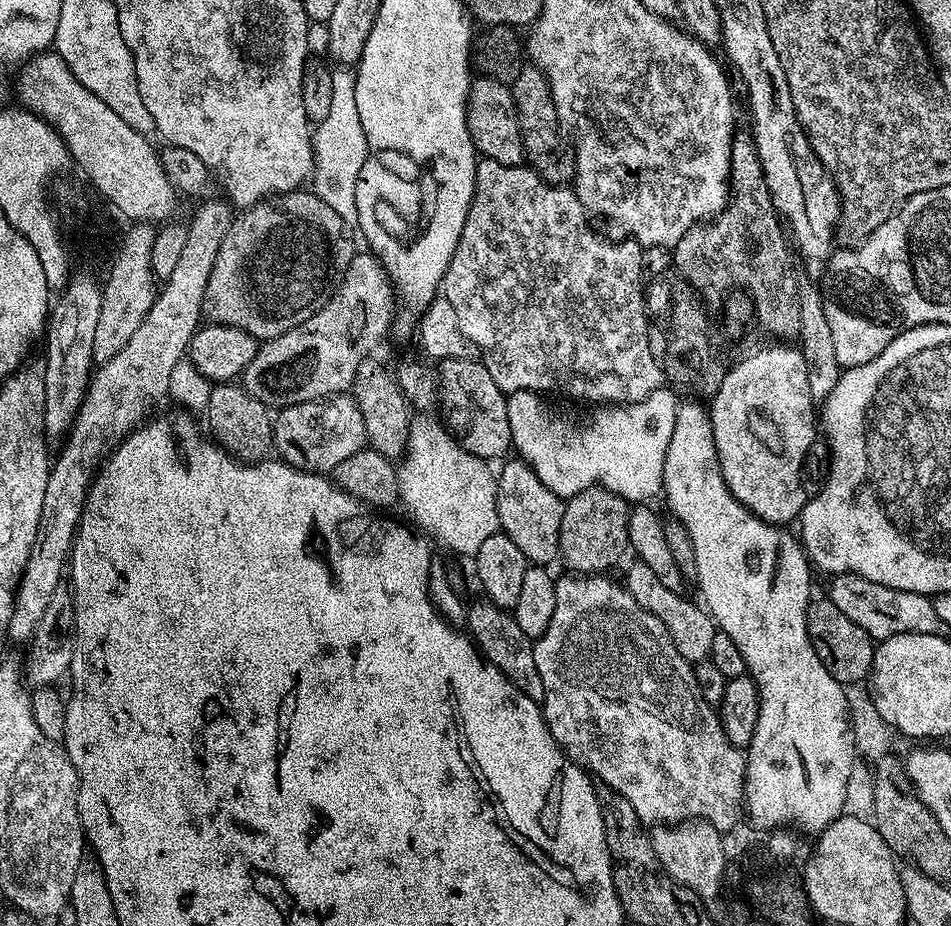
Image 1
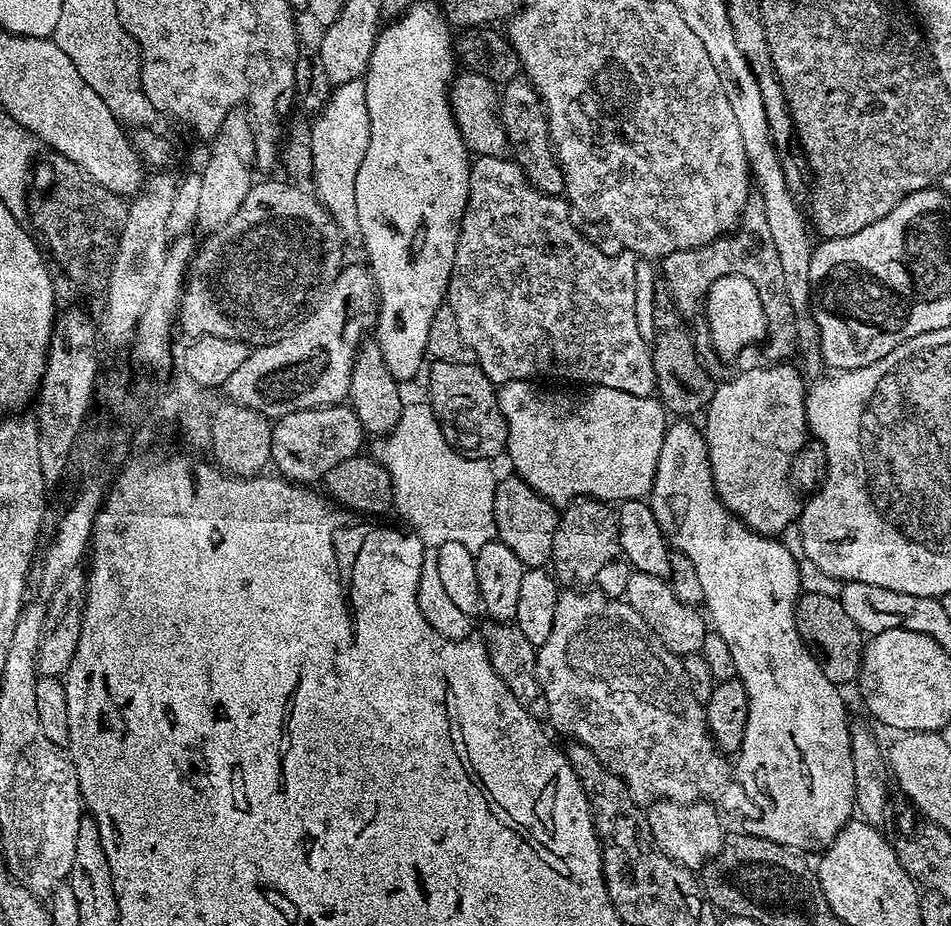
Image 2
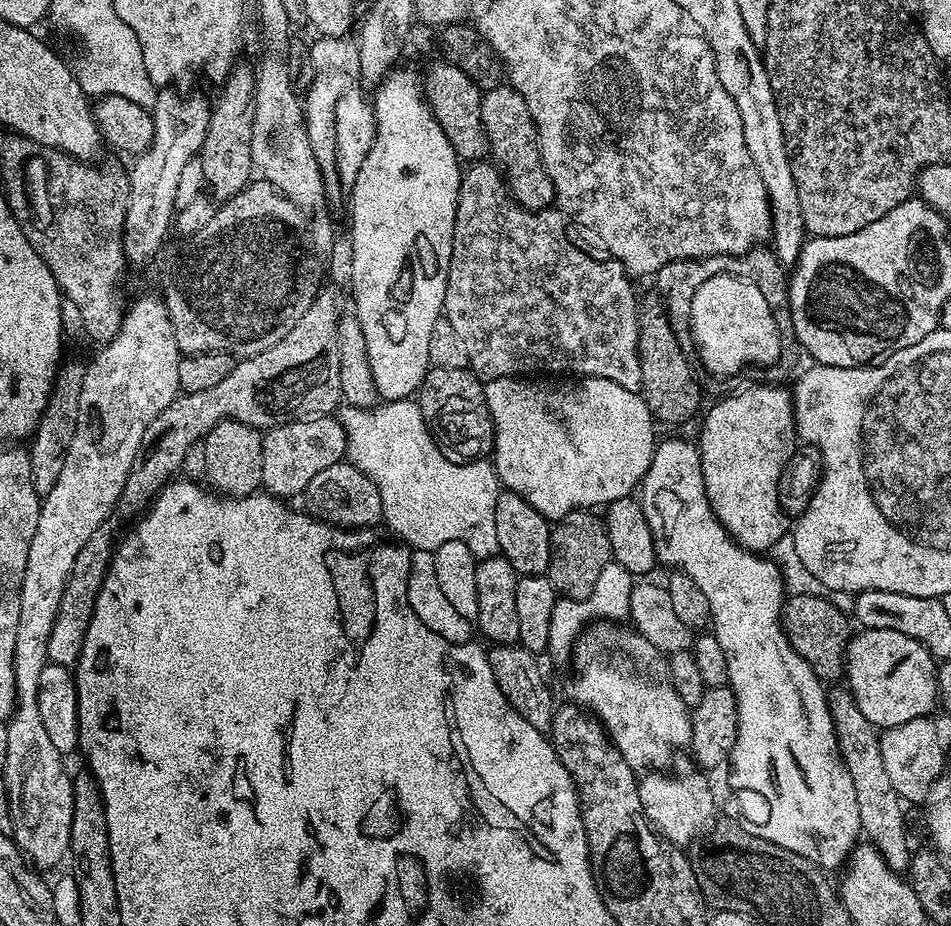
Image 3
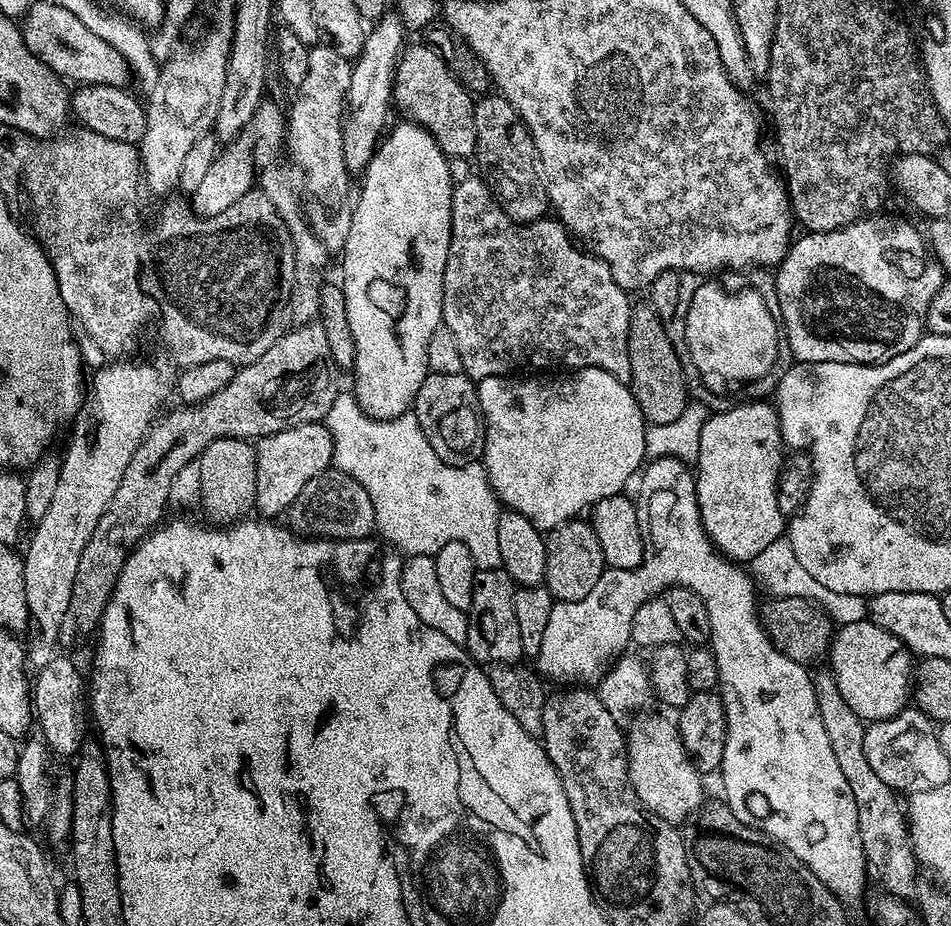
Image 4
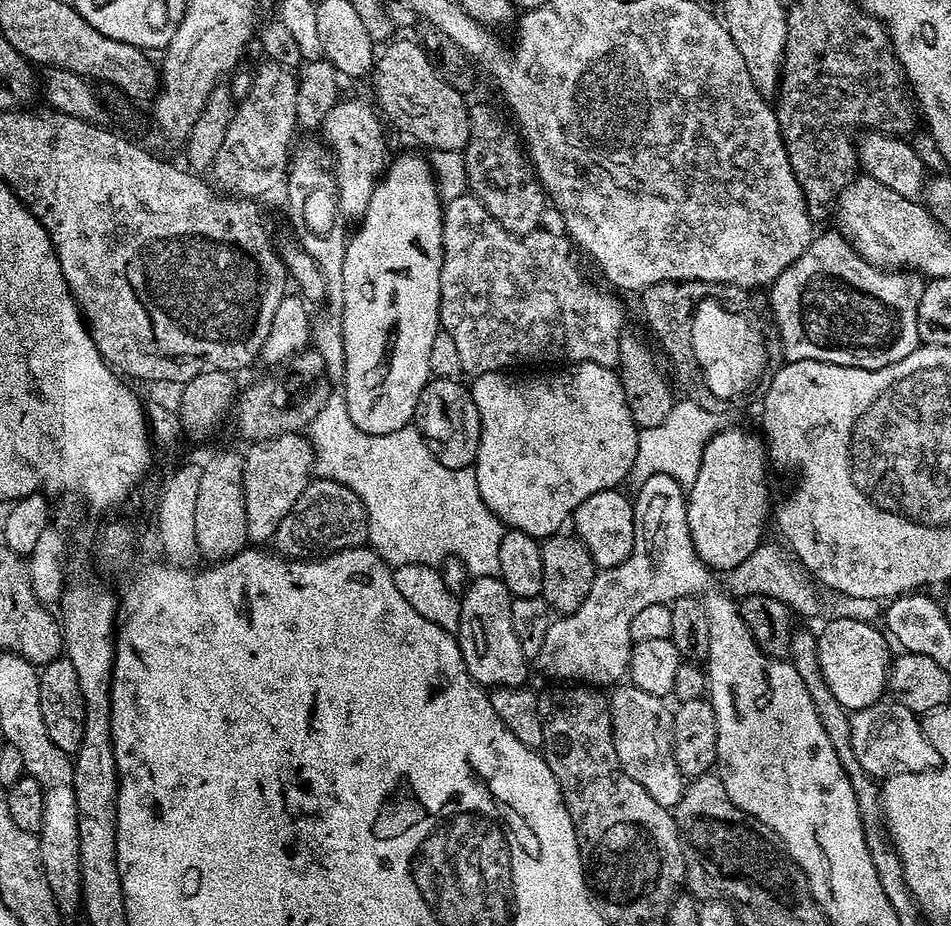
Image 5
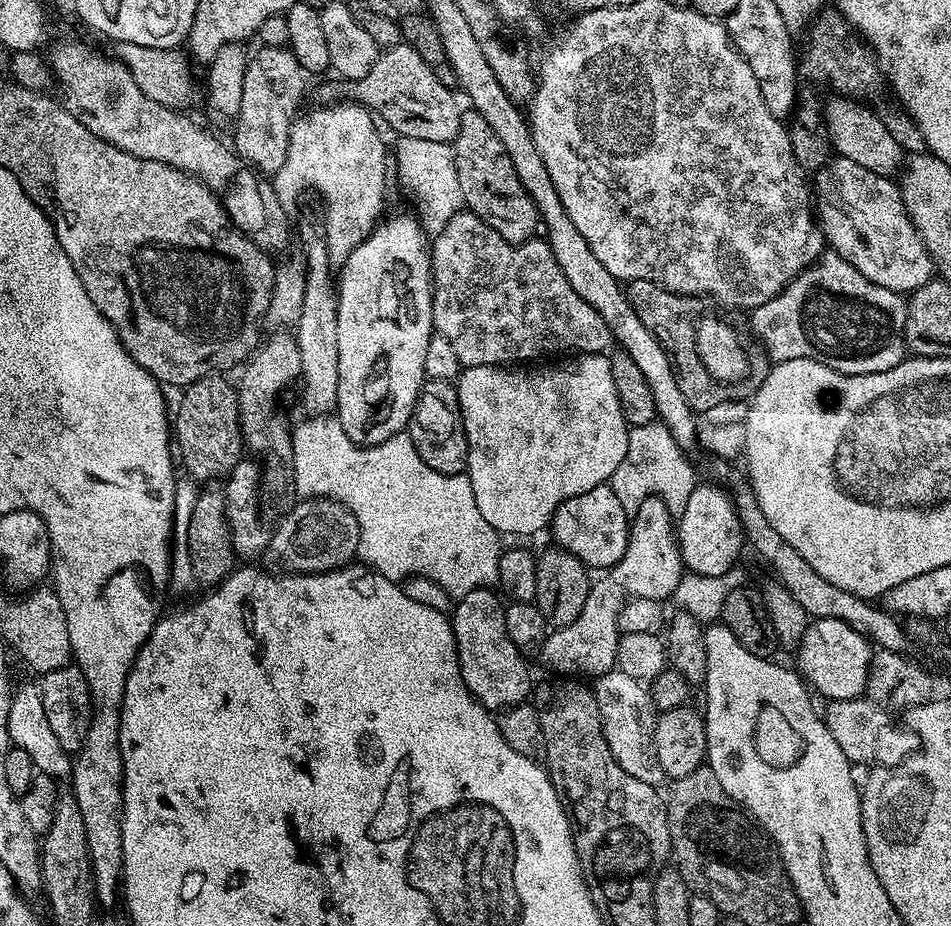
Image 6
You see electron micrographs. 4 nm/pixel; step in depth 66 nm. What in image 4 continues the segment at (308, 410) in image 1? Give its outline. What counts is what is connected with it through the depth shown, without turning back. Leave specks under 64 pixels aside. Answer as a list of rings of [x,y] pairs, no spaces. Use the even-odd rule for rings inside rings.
[[[327,423],[303,424],[255,441],[258,490],[255,511],[264,518],[280,518],[302,494],[302,490],[319,472],[333,467],[334,442]]]

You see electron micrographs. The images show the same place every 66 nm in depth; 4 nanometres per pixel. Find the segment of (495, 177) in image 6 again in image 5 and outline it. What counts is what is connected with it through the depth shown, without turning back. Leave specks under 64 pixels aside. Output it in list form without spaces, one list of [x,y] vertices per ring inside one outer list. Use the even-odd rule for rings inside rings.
[[[473,103],[468,110],[468,117],[472,125],[470,126],[470,138],[468,145],[463,150],[465,158],[465,172],[468,179],[467,187],[471,195],[477,196],[490,210],[490,214],[506,230],[510,230],[515,236],[525,236],[537,231],[541,227],[540,219],[544,216],[544,204],[546,205],[546,193],[536,173],[522,147],[522,140],[515,131],[511,132],[506,125],[500,121],[500,116],[488,104]]]

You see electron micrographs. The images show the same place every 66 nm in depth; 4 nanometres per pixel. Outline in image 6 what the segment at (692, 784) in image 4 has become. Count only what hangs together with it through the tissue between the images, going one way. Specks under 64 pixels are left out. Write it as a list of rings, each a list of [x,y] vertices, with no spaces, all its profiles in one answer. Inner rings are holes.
[[[619,670],[607,672],[595,681],[596,701],[600,703],[602,730],[606,734],[606,742],[610,746],[610,754],[626,770],[626,774],[634,774],[647,784],[657,786],[665,783],[666,777],[662,766],[658,764],[654,750],[654,730],[658,709],[652,701],[651,691],[641,681],[630,678],[630,674]]]

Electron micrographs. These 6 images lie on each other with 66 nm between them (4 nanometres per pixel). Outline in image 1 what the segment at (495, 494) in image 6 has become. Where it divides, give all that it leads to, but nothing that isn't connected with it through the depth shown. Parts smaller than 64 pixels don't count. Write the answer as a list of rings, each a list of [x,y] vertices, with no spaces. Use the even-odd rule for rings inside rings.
[[[661,386],[658,390],[654,390],[654,394],[650,394],[641,404],[614,404],[611,406],[596,406],[591,410],[584,410],[581,416],[575,416],[572,412],[563,412],[560,408],[555,408],[551,404],[551,399],[545,398],[538,392],[510,392],[507,393],[508,405],[506,406],[506,414],[510,414],[510,434],[512,435],[512,448],[517,452],[519,459],[527,462],[534,470],[534,474],[538,474],[538,478],[542,478],[542,486],[550,486],[550,490],[554,490],[554,494],[558,494],[561,498],[567,498],[578,494],[587,488],[602,487],[610,490],[614,494],[618,494],[624,500],[629,502],[648,502],[651,496],[659,497],[664,487],[664,467],[666,466],[666,450],[670,446],[670,434],[674,434],[674,422],[676,421],[676,409],[678,407],[677,393],[671,387]]]

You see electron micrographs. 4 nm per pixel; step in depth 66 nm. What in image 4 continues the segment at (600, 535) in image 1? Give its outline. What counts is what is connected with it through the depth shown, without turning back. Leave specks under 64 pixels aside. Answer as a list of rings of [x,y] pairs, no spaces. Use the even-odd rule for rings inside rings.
[[[587,519],[568,520],[551,529],[544,537],[546,546],[546,574],[543,587],[550,590],[553,601],[578,602],[594,590],[598,578],[602,578],[606,567],[602,542],[598,542],[598,534],[594,534],[591,523]]]

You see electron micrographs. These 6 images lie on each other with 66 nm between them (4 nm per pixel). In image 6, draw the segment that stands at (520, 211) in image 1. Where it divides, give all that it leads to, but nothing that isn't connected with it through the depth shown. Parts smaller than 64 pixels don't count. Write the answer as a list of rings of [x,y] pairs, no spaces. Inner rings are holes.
[[[461,210],[434,236],[430,251],[432,327],[439,336],[450,341],[450,346],[454,346],[464,368],[491,364],[512,366],[517,362],[536,362],[557,354],[604,354],[613,347],[610,326],[606,326],[602,314],[598,314],[598,310],[580,298],[570,282],[566,282],[566,274],[562,274],[547,239],[533,238],[522,244],[511,244],[498,234],[498,230],[486,226],[482,218]]]

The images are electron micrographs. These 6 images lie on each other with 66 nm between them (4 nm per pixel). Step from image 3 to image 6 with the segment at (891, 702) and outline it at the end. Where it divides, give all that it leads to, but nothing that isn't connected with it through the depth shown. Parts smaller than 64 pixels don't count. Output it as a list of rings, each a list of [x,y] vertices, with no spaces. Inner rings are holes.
[[[838,618],[813,619],[808,625],[798,649],[795,667],[813,689],[825,696],[825,701],[863,697],[868,686],[868,671],[872,665],[874,645],[854,626],[846,626]]]

